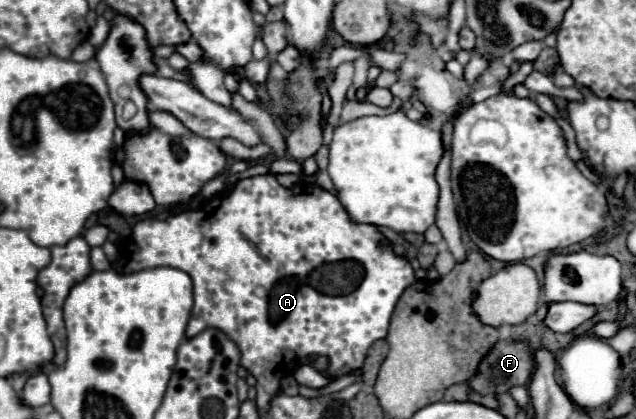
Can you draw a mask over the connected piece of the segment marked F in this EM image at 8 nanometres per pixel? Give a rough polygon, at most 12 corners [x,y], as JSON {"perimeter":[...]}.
{"perimeter":[[500,341],[468,385],[482,395],[526,385],[526,343]]}

